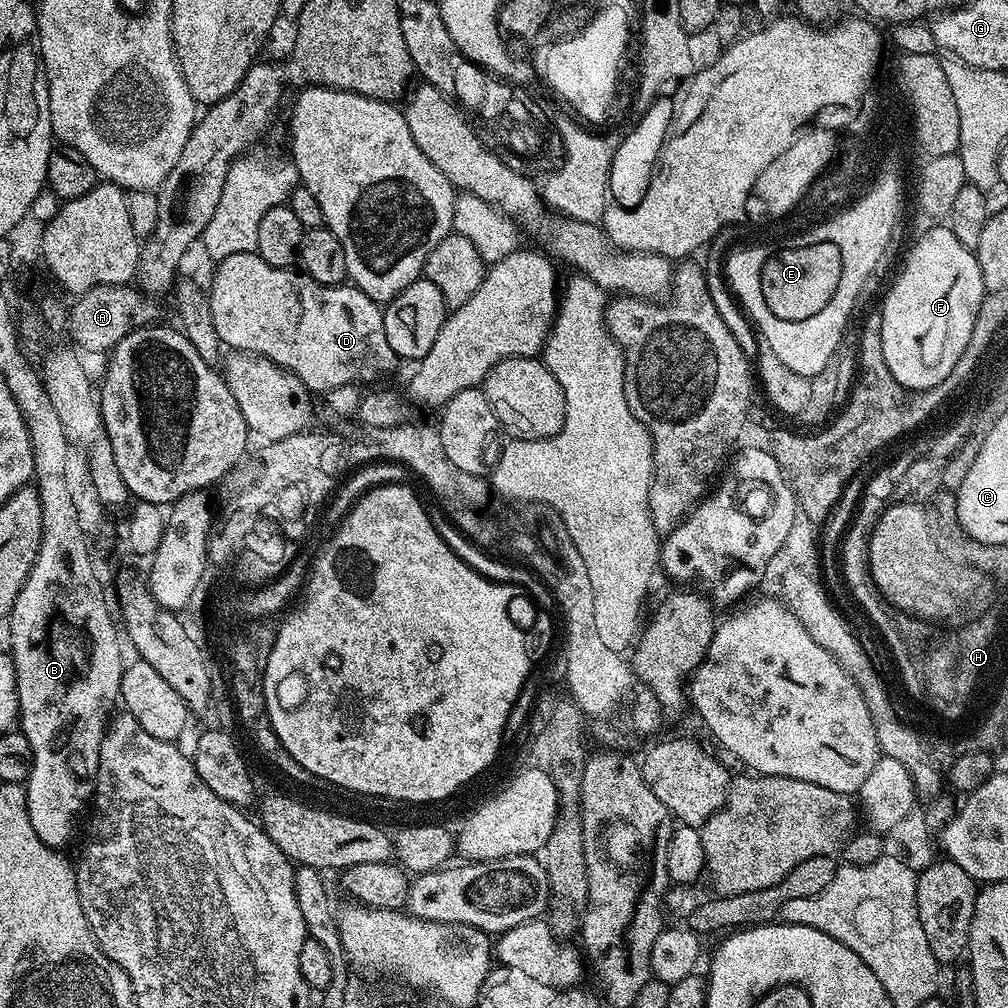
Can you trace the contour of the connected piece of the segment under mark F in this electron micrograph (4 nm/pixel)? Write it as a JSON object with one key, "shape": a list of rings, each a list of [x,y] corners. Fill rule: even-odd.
{"shape":[[[951,227],[932,228],[917,238],[916,245],[904,260],[900,277],[893,282],[884,306],[879,309],[882,316],[882,358],[886,358],[892,377],[909,393],[924,392],[938,386],[954,370],[954,366],[958,366],[958,358],[962,358],[974,334],[974,322],[984,295],[982,270],[976,261],[975,251],[962,246]]]}

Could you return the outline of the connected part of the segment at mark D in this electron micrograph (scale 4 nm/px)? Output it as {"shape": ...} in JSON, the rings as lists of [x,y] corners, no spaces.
{"shape":[[[243,252],[242,254],[230,254],[230,258],[219,261],[215,265],[216,273],[212,276],[212,285],[207,285],[206,291],[210,302],[210,318],[214,318],[214,330],[218,330],[218,338],[225,349],[238,352],[250,352],[253,356],[264,356],[267,360],[273,360],[278,367],[292,372],[313,394],[327,394],[335,387],[347,384],[359,385],[362,380],[376,380],[387,372],[392,372],[398,365],[398,358],[394,350],[390,350],[390,342],[386,342],[386,326],[381,305],[364,293],[360,288],[351,283],[319,284],[314,278],[305,276],[303,271],[292,268],[271,268],[256,252]]]}

